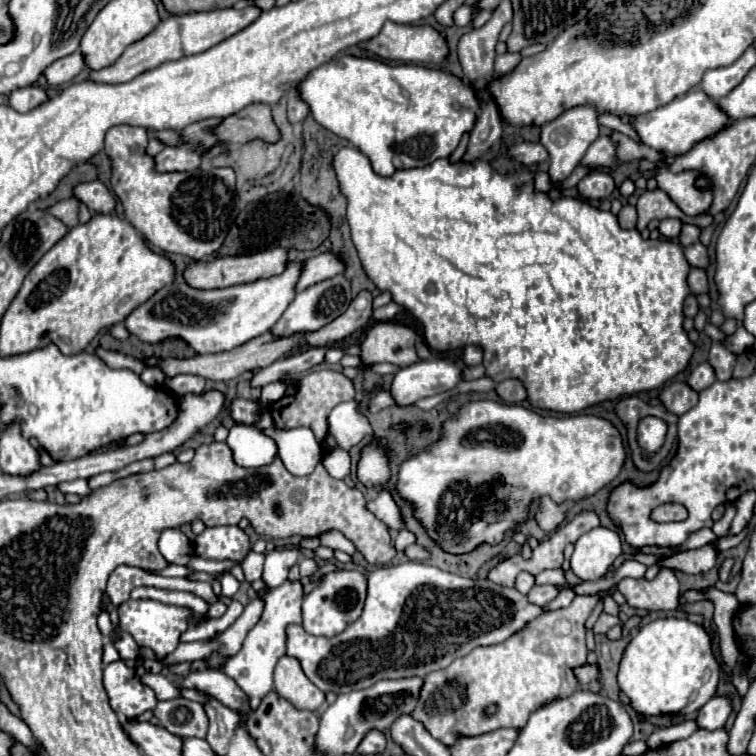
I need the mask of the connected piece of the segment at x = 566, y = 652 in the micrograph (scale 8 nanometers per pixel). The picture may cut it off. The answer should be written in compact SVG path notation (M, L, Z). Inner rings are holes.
M581 594L575 596L575 600L567 608L559 608L553 612L545 612L529 626L511 638L507 638L501 644L495 646L479 646L473 648L467 656L457 658L451 666L445 670L437 670L433 674L425 676L419 700L415 710L411 712L411 718L421 722L427 732L443 742L445 746L453 746L459 736L481 736L499 728L515 728L521 730L529 716L539 710L541 706L557 700L557 698L567 698L573 694L579 684L573 676L573 668L585 664L587 660L587 646L585 646L585 620L591 616L593 608L601 602L603 598L597 594ZM455 684L465 690L465 702L455 702Z

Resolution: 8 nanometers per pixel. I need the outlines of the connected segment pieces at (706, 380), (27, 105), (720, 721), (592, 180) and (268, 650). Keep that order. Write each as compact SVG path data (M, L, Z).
M709 362L699 364L699 366L691 372L691 376L689 376L689 380L687 380L687 384L689 384L695 392L701 392L701 390L709 388L713 382L715 382L715 372L713 372L713 368L711 368Z
M27 86L27 88L19 88L19 90L11 92L9 106L15 108L17 112L29 112L47 100L49 100L49 96L41 86Z
M713 696L697 714L699 728L717 730L725 726L729 714L731 714L731 698L729 696Z
M603 172L589 174L589 176L585 176L577 184L577 192L585 200L603 200L603 198L609 198L613 190L615 190L613 178L609 174L603 174Z
M255 580L251 586L257 592L263 592L259 596L263 600L263 614L259 622L249 630L243 642L243 648L235 656L219 664L217 668L227 676L231 676L239 684L239 688L249 696L251 708L257 708L261 698L269 690L273 690L273 670L275 670L277 658L281 658L287 650L287 626L303 622L301 604L303 604L305 592L303 592L301 580L287 580L283 586L277 586L277 588L269 588L263 580Z

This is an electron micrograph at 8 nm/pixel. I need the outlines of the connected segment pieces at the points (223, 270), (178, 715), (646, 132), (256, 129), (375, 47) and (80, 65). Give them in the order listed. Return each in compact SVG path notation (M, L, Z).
M283 248L263 250L245 256L209 258L209 260L197 260L187 264L187 268L183 270L183 278L191 288L227 288L241 282L253 282L257 278L267 278L269 274L279 274L285 268L285 262L287 262L287 250Z
M173 698L165 702L157 702L157 710L153 710L163 728L177 736L207 736L207 716L199 702L187 698Z
M699 88L689 90L681 98L675 98L673 102L657 108L653 112L637 116L633 122L643 144L663 150L667 154L687 154L697 142L703 142L705 138L719 134L729 124L731 124L731 118L725 114L725 110L721 110L717 106L717 102Z
M249 104L243 110L223 118L215 128L213 134L229 142L231 146L245 144L253 138L265 138L267 142L275 142L279 138L277 128L271 118L271 106L269 104Z
M385 22L381 32L359 44L363 50L397 62L439 64L447 54L445 38L431 26Z
M75 52L75 54L69 54L57 62L53 62L47 70L45 70L45 78L51 86L55 84L65 84L69 80L73 80L81 70L85 68L85 62L83 62L83 56L81 52Z

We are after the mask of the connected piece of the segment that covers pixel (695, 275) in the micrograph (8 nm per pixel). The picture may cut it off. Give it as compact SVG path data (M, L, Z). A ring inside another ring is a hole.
M691 268L689 276L687 276L687 282L689 282L689 288L691 292L697 296L697 294L707 294L709 290L709 280L707 280L707 274L705 270L701 268Z

